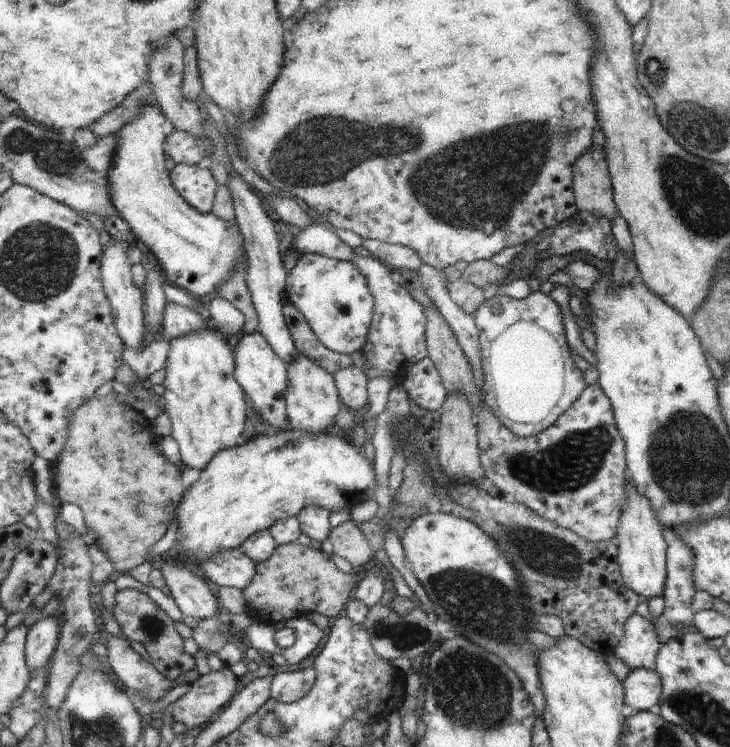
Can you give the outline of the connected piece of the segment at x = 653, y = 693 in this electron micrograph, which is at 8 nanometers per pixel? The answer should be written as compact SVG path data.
M629 670L621 682L621 688L623 688L623 704L637 711L649 710L659 702L661 696L661 680L655 671Z

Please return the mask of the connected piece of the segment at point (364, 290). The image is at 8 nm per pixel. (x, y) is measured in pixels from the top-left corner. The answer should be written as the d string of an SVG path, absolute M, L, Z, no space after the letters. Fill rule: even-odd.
M302 253L296 265L288 272L285 295L295 309L304 315L314 334L328 349L350 355L355 350L361 351L363 344L368 341L367 336L375 313L375 297L367 277L353 262L340 261L317 253Z

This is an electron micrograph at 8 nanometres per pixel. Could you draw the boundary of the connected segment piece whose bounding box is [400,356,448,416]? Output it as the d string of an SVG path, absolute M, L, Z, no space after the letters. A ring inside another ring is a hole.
M431 357L413 364L406 371L407 376L400 383L404 386L409 400L423 410L431 410L437 416L447 400L448 391Z

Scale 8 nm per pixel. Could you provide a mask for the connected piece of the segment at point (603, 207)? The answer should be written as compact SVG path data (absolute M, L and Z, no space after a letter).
M589 144L575 160L573 164L571 191L577 211L589 212L595 218L613 220L615 218L616 206L612 198L610 178L607 164L605 164L604 149Z

